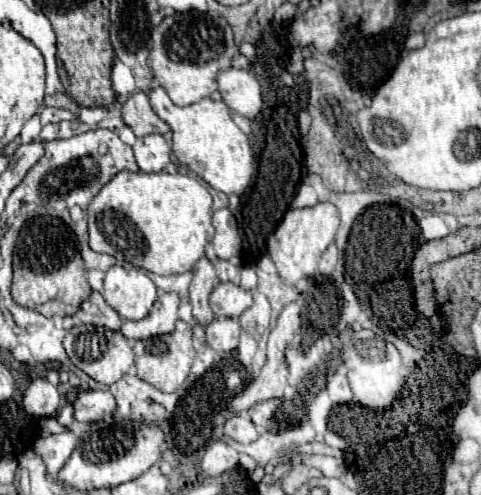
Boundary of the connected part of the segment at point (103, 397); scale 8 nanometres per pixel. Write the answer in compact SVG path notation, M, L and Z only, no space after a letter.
M79 391L75 401L75 419L77 421L99 421L105 417L111 417L115 411L115 399L109 391Z

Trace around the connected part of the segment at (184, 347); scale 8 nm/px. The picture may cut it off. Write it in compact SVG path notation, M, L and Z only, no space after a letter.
M177 321L177 327L173 333L151 337L145 341L135 341L133 351L135 351L137 377L141 381L157 387L163 393L173 393L187 379L189 369L195 359L195 349L193 349L193 341L191 341L191 325L185 321Z

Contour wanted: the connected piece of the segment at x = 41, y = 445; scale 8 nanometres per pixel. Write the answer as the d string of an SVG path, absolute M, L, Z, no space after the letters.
M63 431L57 435L41 437L33 449L35 449L35 453L39 453L43 457L45 465L47 465L47 473L51 477L57 477L59 469L67 463L75 445L77 445L77 437L71 431Z

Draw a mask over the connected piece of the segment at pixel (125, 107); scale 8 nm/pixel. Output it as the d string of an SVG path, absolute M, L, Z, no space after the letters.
M141 91L131 95L121 105L121 115L123 115L123 121L133 129L133 133L137 137L145 137L149 133L161 133L163 135L169 131L169 125L153 113L153 109L149 105L149 97Z

